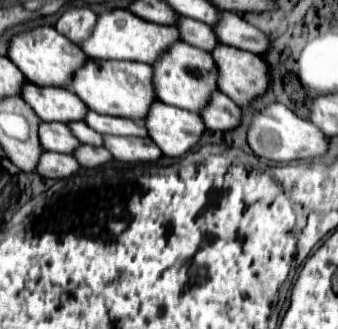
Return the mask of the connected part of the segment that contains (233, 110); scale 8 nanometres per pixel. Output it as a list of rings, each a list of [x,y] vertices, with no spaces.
[[[213,90],[209,96],[209,102],[199,112],[201,120],[207,124],[209,130],[231,130],[239,126],[241,110],[239,106],[227,98],[223,92]]]

